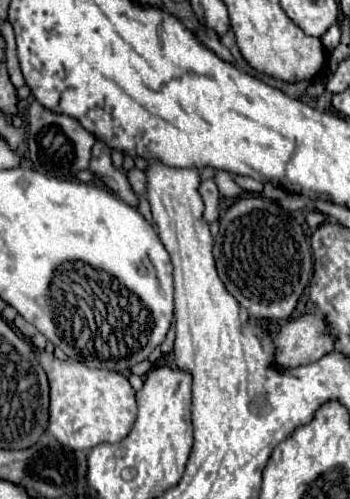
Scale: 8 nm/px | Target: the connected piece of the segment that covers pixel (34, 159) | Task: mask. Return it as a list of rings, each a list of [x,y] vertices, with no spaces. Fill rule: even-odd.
[[[31,101],[29,105],[29,135],[27,135],[27,151],[29,163],[35,171],[59,179],[75,179],[77,171],[89,169],[91,147],[95,137],[81,127],[81,123],[69,115],[59,115],[45,109],[39,101]]]

